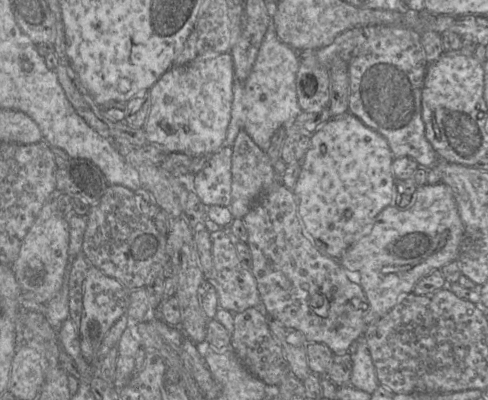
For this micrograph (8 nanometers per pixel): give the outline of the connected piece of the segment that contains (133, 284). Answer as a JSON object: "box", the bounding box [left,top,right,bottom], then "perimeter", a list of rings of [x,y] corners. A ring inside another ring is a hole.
{"box":[82,185,169,291],"perimeter":[[[121,185],[108,186],[99,204],[91,207],[82,251],[95,267],[105,275],[119,281],[129,291],[146,288],[159,272],[169,270],[166,236],[159,232],[153,219],[146,217],[140,211],[135,193]]]}

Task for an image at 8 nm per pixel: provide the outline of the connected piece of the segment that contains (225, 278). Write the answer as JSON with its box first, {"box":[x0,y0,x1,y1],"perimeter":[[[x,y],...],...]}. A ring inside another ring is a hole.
{"box":[208,230,261,314],"perimeter":[[[225,230],[210,233],[212,242],[212,259],[214,278],[208,280],[216,289],[219,307],[233,314],[245,311],[248,308],[261,306],[261,297],[257,289],[256,280],[252,272],[245,268],[236,252],[236,246]]]}

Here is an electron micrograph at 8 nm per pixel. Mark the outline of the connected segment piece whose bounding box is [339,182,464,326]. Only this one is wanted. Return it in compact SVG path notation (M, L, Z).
M441 182L420 186L416 189L410 206L412 207L398 208L392 204L384 208L376 217L370 232L339 259L340 265L349 272L350 279L362 287L369 301L369 312L365 317L367 326L386 315L402 297L413 293L414 287L422 278L458 258L464 225L451 188Z

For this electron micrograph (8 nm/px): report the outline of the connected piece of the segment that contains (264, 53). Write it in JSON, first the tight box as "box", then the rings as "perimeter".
{"box":[223,7,302,152],"perimeter":[[[271,7],[271,21],[248,78],[244,83],[234,80],[233,123],[223,146],[232,147],[237,134],[243,129],[260,149],[264,152],[268,150],[274,133],[302,112],[296,90],[299,66],[299,51],[282,42],[277,36]]]}

